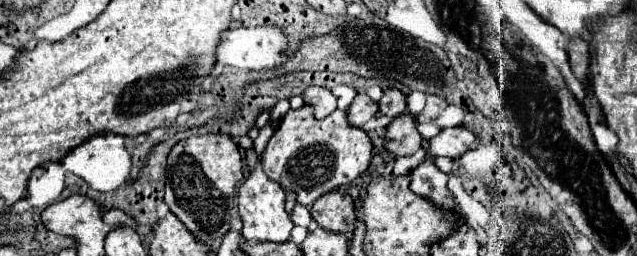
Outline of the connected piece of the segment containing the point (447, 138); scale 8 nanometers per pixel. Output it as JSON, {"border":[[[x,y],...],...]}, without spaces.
{"border":[[[459,125],[459,127],[453,127],[453,129],[443,129],[439,135],[435,135],[431,141],[429,141],[429,155],[431,157],[459,157],[463,155],[465,151],[473,149],[475,147],[475,135]]]}

